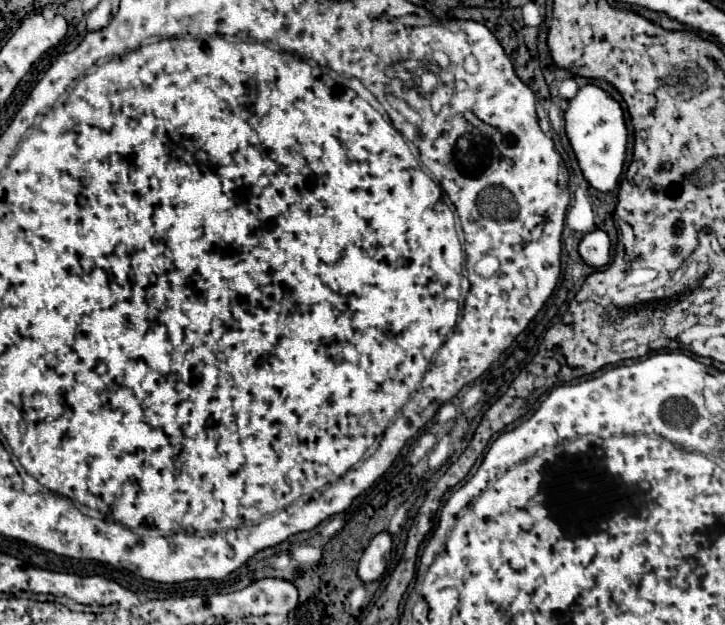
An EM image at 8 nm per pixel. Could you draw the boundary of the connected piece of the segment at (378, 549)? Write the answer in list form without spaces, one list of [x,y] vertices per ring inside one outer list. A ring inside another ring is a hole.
[[[381,532],[371,540],[371,544],[365,548],[359,560],[357,574],[361,582],[375,582],[377,578],[381,578],[389,556],[391,556],[391,536],[387,532]]]

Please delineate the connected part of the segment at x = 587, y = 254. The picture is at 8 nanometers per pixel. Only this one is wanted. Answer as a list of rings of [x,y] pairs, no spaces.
[[[595,230],[595,232],[589,232],[581,244],[579,244],[579,254],[581,258],[589,264],[589,266],[595,266],[595,268],[601,268],[609,262],[609,248],[611,248],[611,242],[609,242],[609,236],[603,232],[603,230]]]

